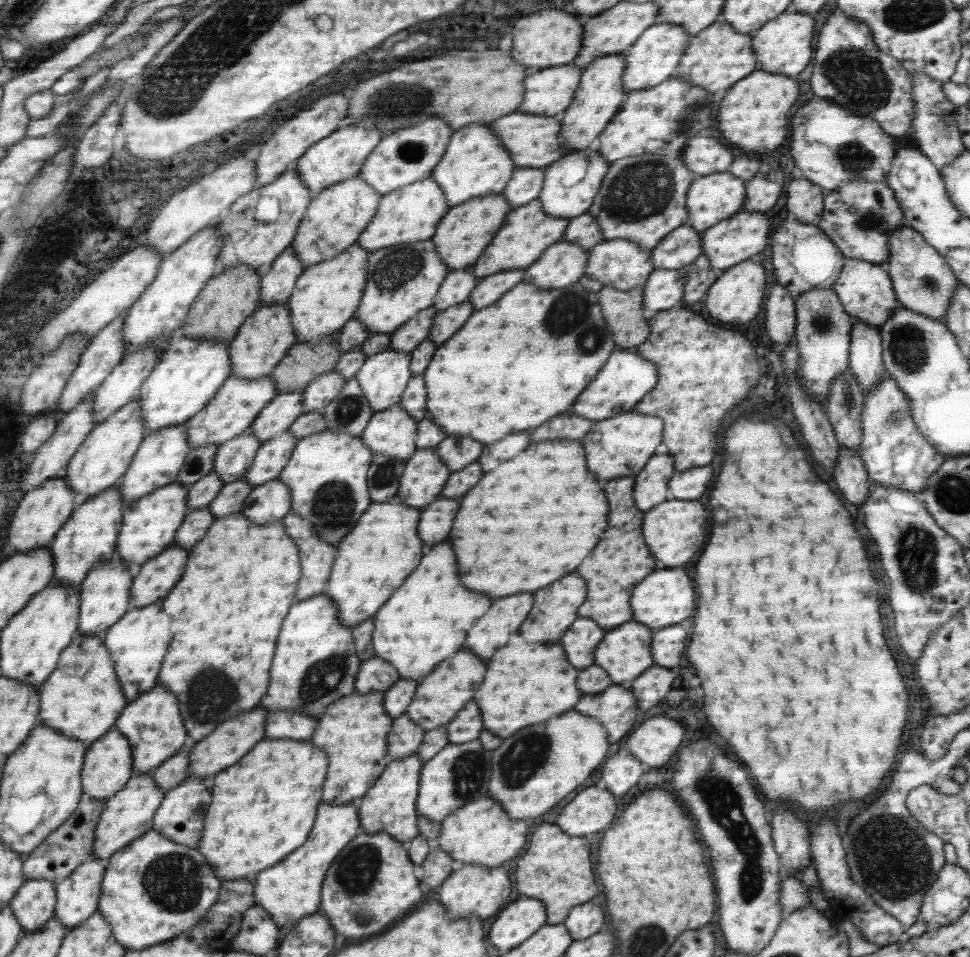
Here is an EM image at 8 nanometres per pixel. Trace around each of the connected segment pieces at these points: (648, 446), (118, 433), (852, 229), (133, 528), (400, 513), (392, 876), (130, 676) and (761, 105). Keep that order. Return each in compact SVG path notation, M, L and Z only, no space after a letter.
M632 411L620 414L620 416L612 416L606 420L593 421L592 430L582 438L582 446L586 452L586 466L590 474L600 480L614 480L622 476L635 477L655 454L654 450L660 442L662 442L662 422L656 416L646 416L646 414Z
M138 398L132 400L130 404L120 408L119 412L108 416L102 424L96 424L70 459L63 478L70 490L76 492L77 501L84 502L85 499L104 492L106 488L121 485L122 476L128 470L142 439L147 434L139 404Z
M852 179L824 195L822 214L815 225L840 249L846 259L868 261L883 267L888 259L888 235L902 227L903 212L894 191L882 182Z
M180 482L166 484L154 492L130 502L123 509L122 526L118 533L116 559L137 570L144 562L166 551L175 542L175 534L188 512L188 487Z
M397 499L387 502L370 504L354 530L336 547L325 592L336 606L340 624L346 628L353 629L362 620L373 618L390 594L416 568L422 556L422 544L416 534L420 510L396 504Z
M359 832L326 871L320 891L321 913L330 920L336 934L348 940L360 940L362 936L372 936L386 926L404 918L423 896L420 883L413 871L412 860L408 856L407 845L394 840L386 832L366 834Z
M154 602L144 608L130 608L102 636L103 644L108 648L110 658L112 658L114 672L122 686L124 698L128 702L136 700L138 696L156 686L164 654L172 640L170 618L164 616L160 606L156 606L156 604L160 604L160 602Z
M760 68L735 82L716 107L716 126L729 146L744 154L768 154L774 152L786 138L788 114L798 100L796 79L784 74L764 72Z

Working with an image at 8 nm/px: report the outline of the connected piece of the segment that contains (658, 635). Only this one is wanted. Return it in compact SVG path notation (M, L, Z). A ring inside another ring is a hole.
M666 626L652 632L652 658L654 664L674 668L686 648L686 630L680 626Z

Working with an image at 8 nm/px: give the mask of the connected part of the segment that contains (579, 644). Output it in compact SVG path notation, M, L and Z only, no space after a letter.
M578 617L562 635L562 648L566 652L566 660L582 670L594 664L594 653L605 630L590 618Z

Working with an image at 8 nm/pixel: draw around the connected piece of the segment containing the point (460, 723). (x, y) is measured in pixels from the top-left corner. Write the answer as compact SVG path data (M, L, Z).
M468 702L447 725L448 740L451 744L463 744L476 740L484 730L482 716L474 702Z

